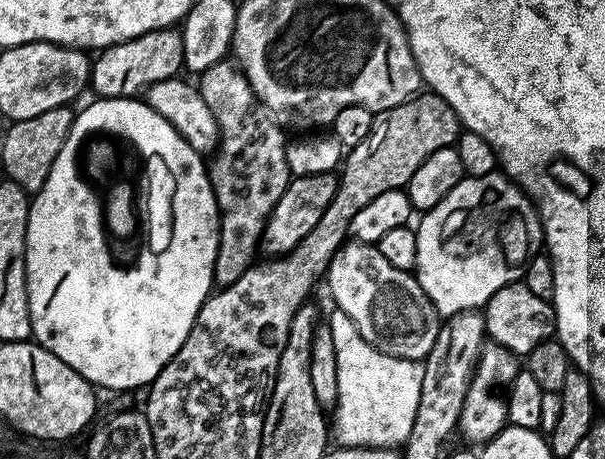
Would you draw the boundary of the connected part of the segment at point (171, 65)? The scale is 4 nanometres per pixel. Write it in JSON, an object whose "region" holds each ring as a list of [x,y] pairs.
{"region":[[[165,27],[144,33],[135,39],[103,47],[97,52],[90,68],[89,86],[94,95],[103,99],[128,99],[138,97],[147,87],[175,78],[182,67],[182,58],[188,52],[188,44],[182,39],[181,30]]]}

